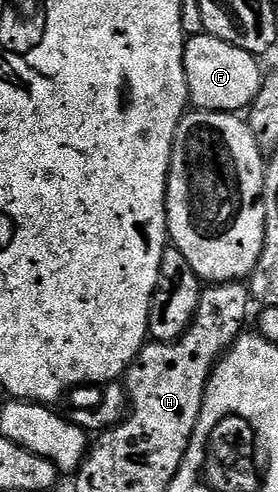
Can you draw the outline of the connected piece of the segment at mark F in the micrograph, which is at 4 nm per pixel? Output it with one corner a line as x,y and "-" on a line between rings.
188,37
184,43
184,70
189,102
206,113
235,113
247,110
254,103
262,80
261,62
257,54
242,51
217,37

